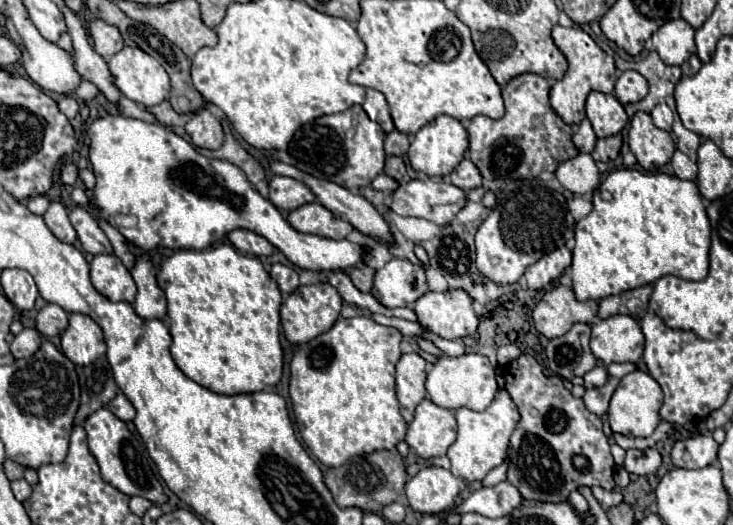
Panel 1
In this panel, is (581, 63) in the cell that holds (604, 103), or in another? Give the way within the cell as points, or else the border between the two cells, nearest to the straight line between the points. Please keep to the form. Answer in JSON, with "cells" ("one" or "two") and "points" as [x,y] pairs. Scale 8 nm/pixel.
{"cells":"two","points":[[586,118],[586,100],[591,91],[600,91],[601,93],[614,94]]}

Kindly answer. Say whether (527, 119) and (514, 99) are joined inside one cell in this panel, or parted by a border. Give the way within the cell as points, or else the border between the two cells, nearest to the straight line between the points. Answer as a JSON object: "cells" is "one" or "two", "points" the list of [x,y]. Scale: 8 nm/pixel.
{"cells":"one","points":[[530,103]]}

